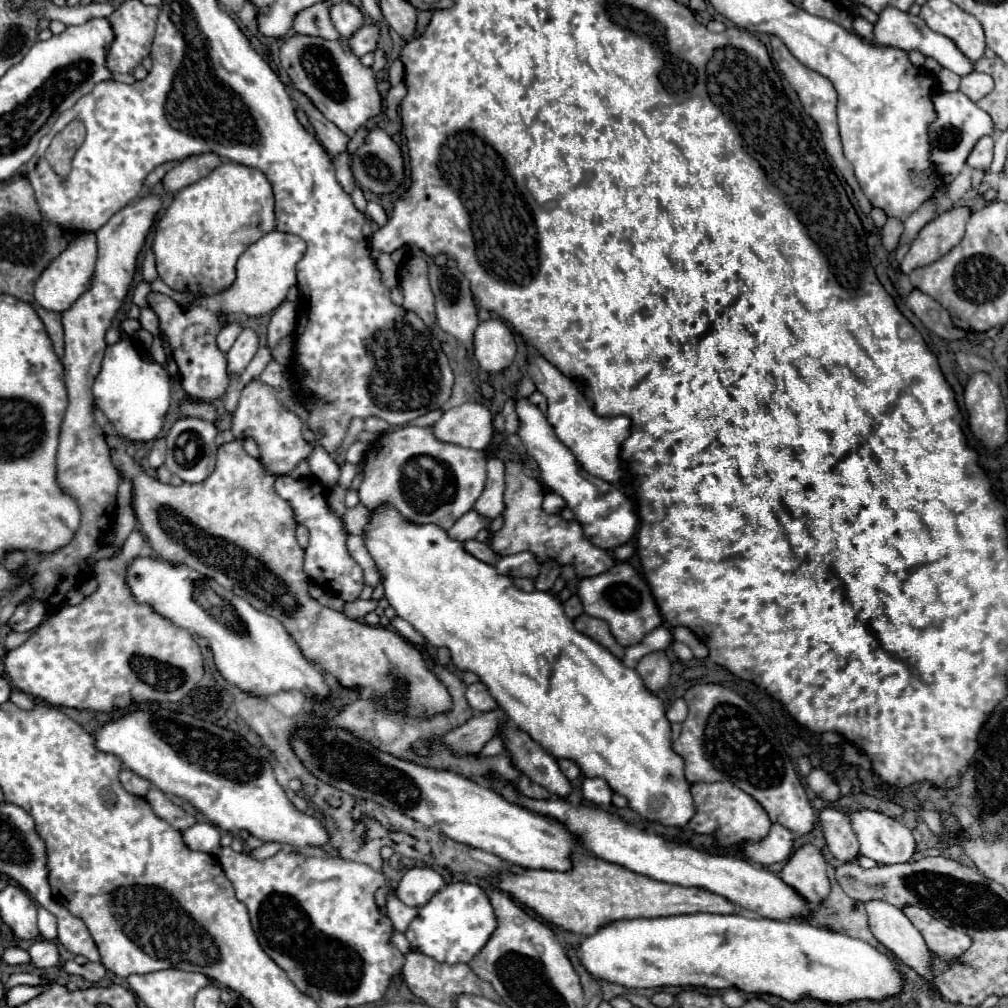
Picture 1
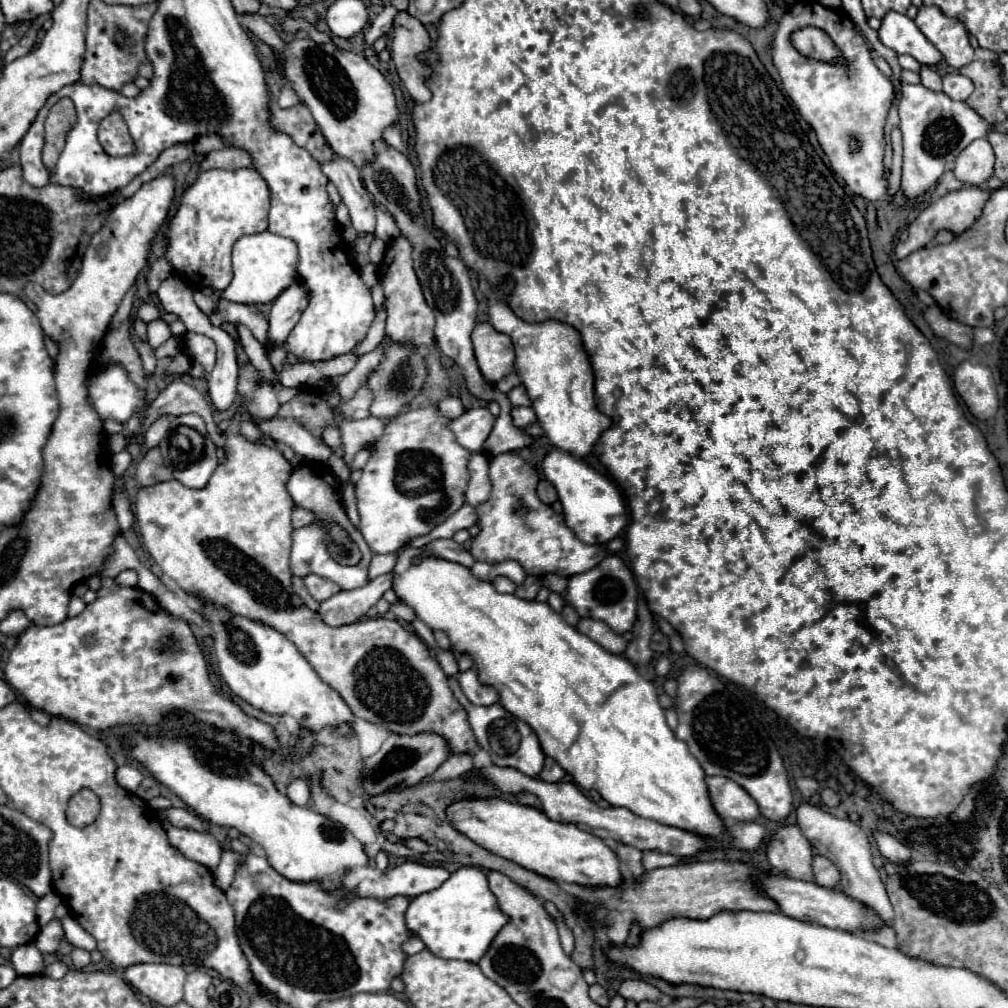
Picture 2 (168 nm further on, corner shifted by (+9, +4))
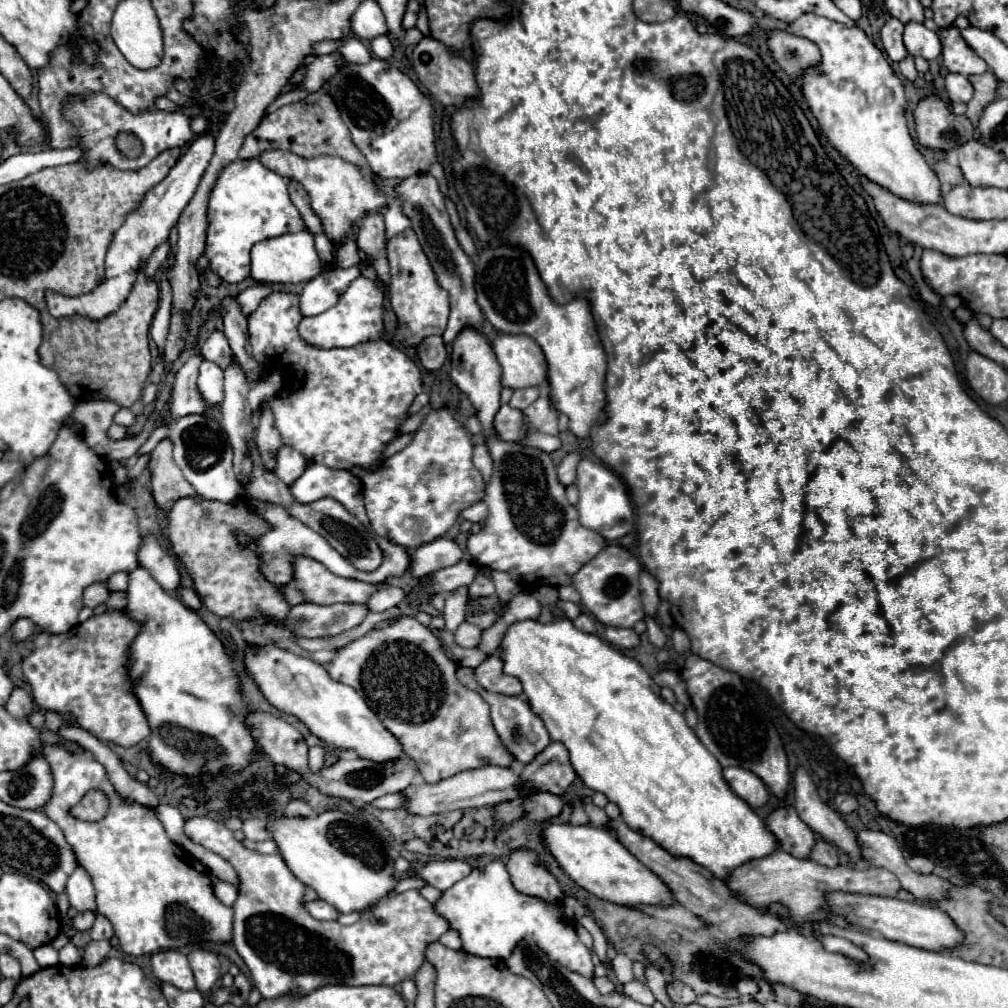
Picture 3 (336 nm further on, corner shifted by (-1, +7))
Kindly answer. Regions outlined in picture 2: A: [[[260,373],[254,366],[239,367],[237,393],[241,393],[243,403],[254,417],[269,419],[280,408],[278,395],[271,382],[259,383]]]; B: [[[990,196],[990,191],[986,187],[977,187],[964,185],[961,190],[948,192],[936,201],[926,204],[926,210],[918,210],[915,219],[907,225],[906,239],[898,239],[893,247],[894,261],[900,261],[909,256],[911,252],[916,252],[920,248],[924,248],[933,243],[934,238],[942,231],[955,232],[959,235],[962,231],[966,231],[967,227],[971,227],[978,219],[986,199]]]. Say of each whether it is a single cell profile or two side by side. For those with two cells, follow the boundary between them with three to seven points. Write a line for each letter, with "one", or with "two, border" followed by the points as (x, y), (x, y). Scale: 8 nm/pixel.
A: one
B: one

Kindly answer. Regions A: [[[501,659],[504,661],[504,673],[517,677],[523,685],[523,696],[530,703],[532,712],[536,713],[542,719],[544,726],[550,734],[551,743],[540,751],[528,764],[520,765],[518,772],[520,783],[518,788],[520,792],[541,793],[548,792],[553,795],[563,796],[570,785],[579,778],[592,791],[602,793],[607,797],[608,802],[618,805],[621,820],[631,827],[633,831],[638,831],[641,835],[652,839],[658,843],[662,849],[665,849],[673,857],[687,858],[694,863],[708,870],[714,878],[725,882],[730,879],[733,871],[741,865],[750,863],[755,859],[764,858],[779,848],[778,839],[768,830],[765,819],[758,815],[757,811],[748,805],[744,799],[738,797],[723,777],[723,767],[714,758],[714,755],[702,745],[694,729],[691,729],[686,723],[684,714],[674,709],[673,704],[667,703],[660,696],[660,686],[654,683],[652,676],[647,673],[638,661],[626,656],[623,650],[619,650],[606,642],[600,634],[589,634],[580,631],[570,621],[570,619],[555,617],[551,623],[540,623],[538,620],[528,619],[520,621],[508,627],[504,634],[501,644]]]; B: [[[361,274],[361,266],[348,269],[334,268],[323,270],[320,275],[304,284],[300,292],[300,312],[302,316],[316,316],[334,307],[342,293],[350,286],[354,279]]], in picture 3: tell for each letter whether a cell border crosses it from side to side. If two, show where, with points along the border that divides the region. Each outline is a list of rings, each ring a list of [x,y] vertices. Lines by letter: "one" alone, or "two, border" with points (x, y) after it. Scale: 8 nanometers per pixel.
A: two, border (551, 741), (556, 740), (565, 747), (577, 777)
B: one

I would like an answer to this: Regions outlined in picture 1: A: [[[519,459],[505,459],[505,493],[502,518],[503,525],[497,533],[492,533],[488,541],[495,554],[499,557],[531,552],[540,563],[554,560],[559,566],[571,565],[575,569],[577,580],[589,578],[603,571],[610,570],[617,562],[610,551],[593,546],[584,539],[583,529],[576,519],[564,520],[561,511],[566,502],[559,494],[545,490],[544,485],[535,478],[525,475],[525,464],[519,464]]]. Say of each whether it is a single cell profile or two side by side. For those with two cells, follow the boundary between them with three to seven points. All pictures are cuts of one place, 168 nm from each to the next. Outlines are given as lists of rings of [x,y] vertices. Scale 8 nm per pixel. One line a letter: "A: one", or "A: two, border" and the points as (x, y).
A: two, border (546, 490), (541, 503), (542, 509), (559, 515)

